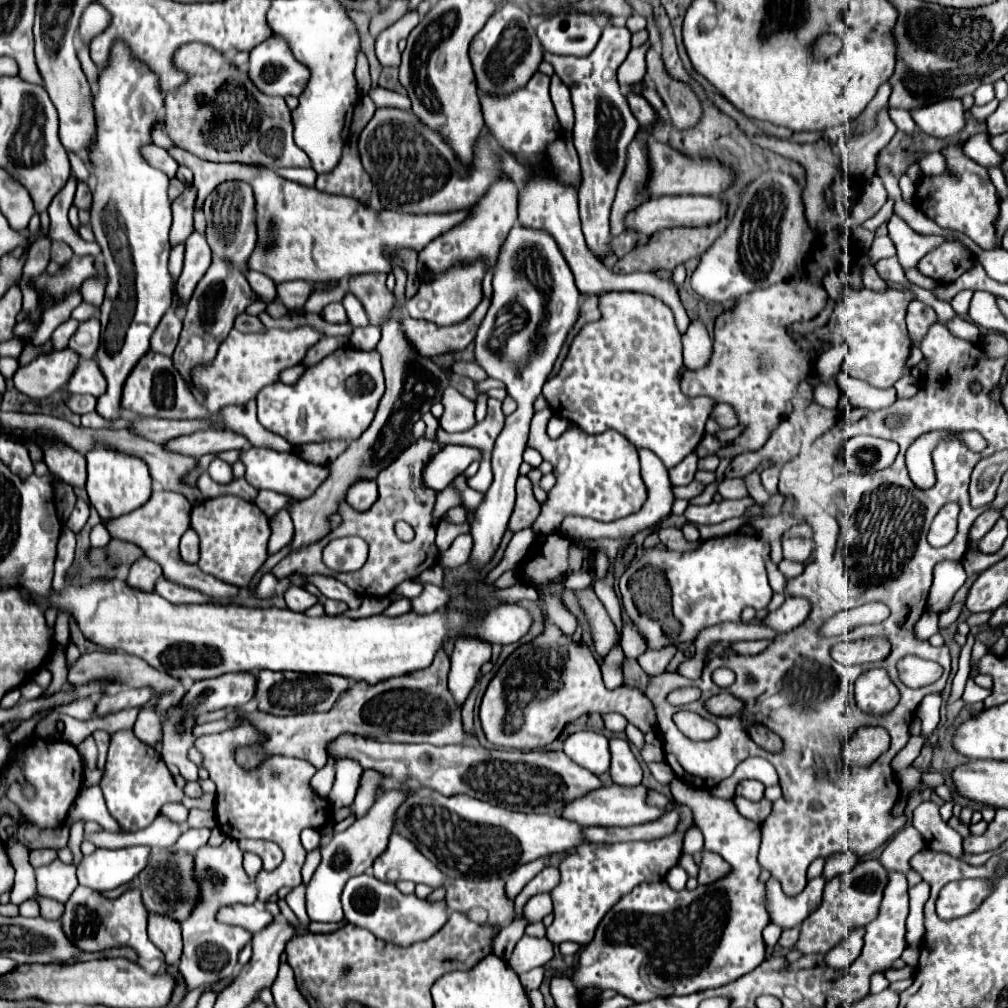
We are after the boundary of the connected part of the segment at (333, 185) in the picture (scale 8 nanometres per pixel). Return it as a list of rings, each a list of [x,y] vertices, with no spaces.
[[[355,144],[345,146],[339,166],[329,174],[321,174],[317,178],[315,188],[323,190],[327,194],[353,196],[355,200],[363,200],[363,204],[369,202],[371,180],[369,180],[367,172],[361,166],[359,150],[357,150]]]

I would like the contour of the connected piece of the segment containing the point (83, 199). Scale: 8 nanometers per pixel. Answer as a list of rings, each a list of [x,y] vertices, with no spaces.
[[[78,183],[75,197],[73,200],[73,205],[75,205],[78,210],[86,210],[89,212],[92,203],[92,193],[88,185],[85,183]]]

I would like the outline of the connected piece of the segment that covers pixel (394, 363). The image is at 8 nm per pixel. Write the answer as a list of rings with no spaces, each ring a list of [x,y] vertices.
[[[371,272],[371,276],[351,276],[349,290],[361,300],[361,304],[363,304],[363,308],[369,316],[369,322],[383,326],[383,334],[381,334],[381,340],[377,344],[377,352],[381,354],[381,360],[383,360],[387,390],[383,394],[383,400],[379,402],[379,408],[377,408],[375,418],[369,424],[369,428],[359,438],[355,438],[347,446],[347,450],[337,456],[335,462],[331,462],[333,464],[331,474],[317,488],[317,492],[307,500],[287,504],[287,510],[289,510],[291,520],[295,524],[293,548],[321,540],[323,536],[329,534],[331,524],[329,524],[327,516],[337,512],[339,502],[345,500],[347,488],[355,480],[361,480],[361,478],[375,480],[375,476],[415,440],[411,436],[413,422],[417,422],[423,412],[429,412],[431,404],[441,400],[441,394],[447,386],[455,386],[461,394],[465,394],[471,400],[477,398],[475,384],[469,378],[461,378],[457,374],[447,378],[439,364],[435,364],[431,358],[421,358],[411,348],[411,344],[407,342],[407,338],[401,330],[401,324],[399,324],[401,310],[393,310],[393,294],[385,286],[385,276],[379,276],[379,272]]]

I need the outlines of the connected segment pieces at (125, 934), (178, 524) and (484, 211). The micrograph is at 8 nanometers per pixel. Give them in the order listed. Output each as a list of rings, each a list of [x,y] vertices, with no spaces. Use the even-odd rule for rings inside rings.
[[[77,886],[65,904],[65,914],[61,918],[63,930],[73,940],[75,946],[87,952],[101,952],[115,946],[131,946],[137,950],[141,960],[163,958],[161,950],[147,938],[147,910],[141,902],[137,888],[129,888],[119,898],[105,898],[101,892]]]
[[[153,492],[153,496],[149,498],[149,502],[145,502],[141,508],[137,508],[135,512],[121,516],[117,520],[107,520],[103,522],[105,528],[109,530],[109,534],[113,538],[121,538],[127,542],[133,542],[137,546],[141,546],[145,550],[145,554],[155,560],[161,568],[163,568],[163,576],[173,582],[191,586],[195,590],[201,590],[209,596],[215,596],[215,600],[225,600],[231,596],[237,596],[239,590],[223,584],[221,580],[215,580],[215,576],[207,576],[205,572],[199,572],[197,564],[187,564],[181,560],[179,556],[179,538],[183,536],[183,532],[189,528],[189,514],[191,514],[191,502],[177,494],[177,492]]]
[[[499,180],[499,184],[493,184],[483,196],[483,200],[475,206],[471,206],[469,212],[475,212],[475,216],[467,216],[459,228],[451,228],[451,232],[443,232],[443,236],[431,240],[423,252],[419,252],[419,262],[425,266],[427,276],[439,276],[445,268],[451,268],[457,262],[473,262],[479,256],[485,256],[489,268],[493,268],[499,248],[505,242],[509,230],[517,222],[517,194],[519,188],[511,184],[511,180]]]

